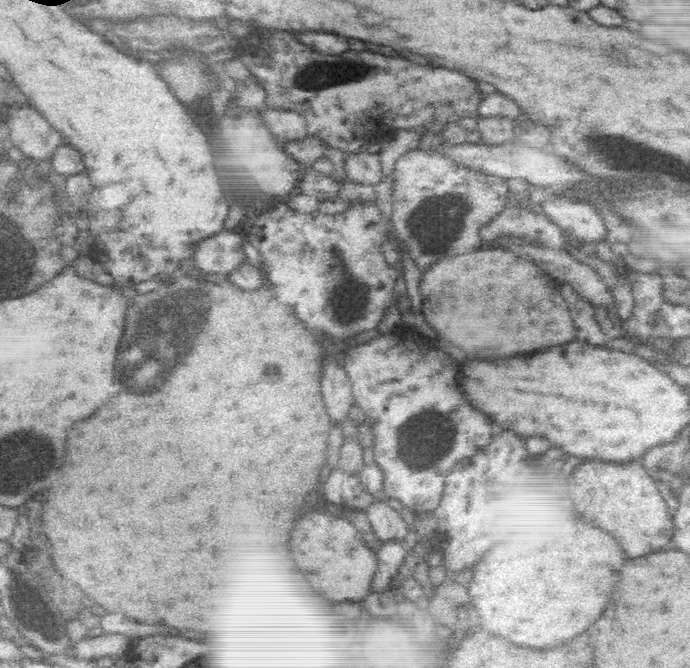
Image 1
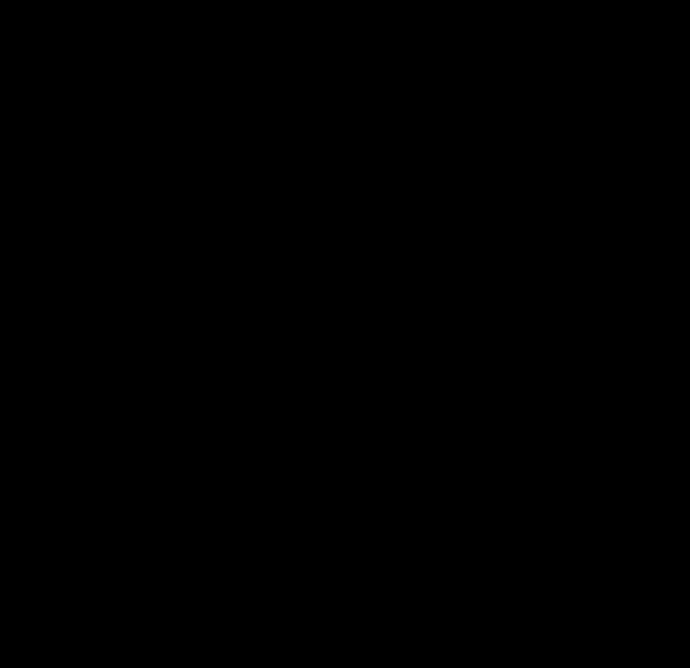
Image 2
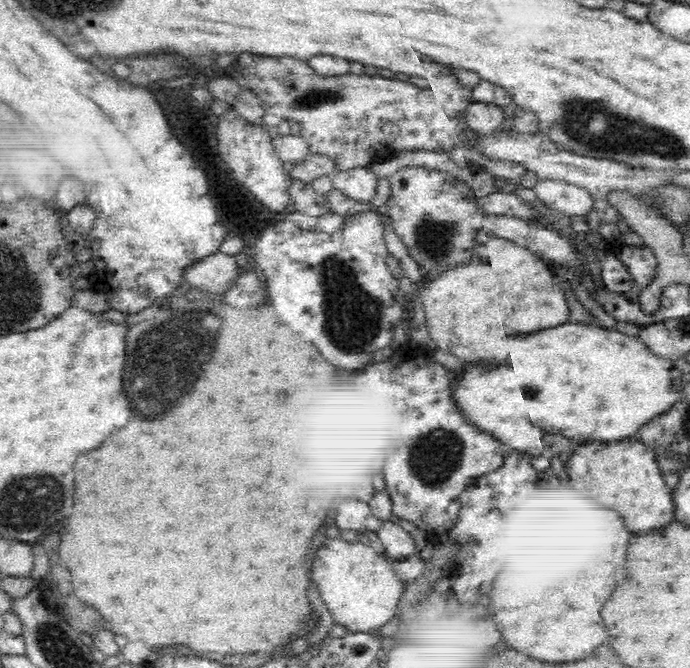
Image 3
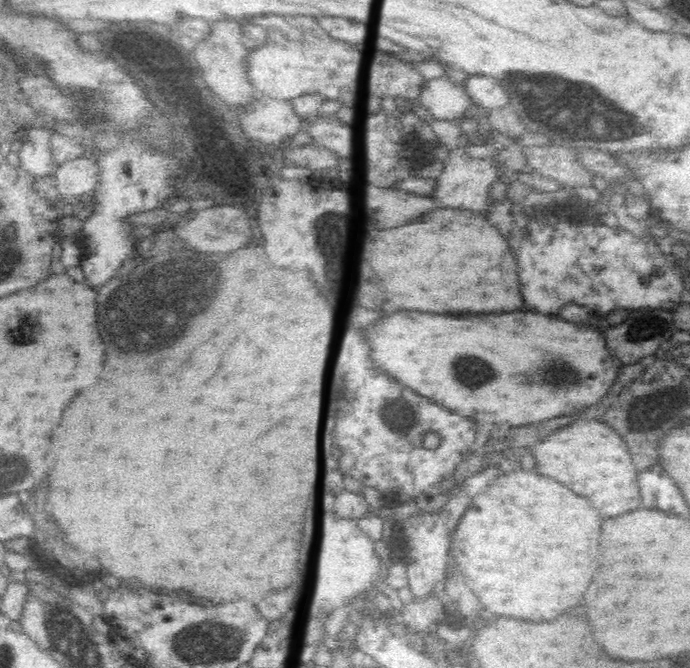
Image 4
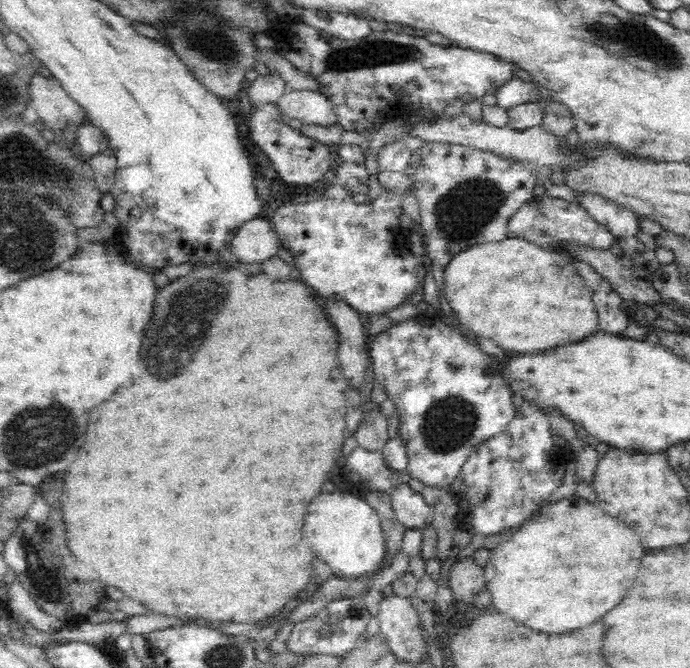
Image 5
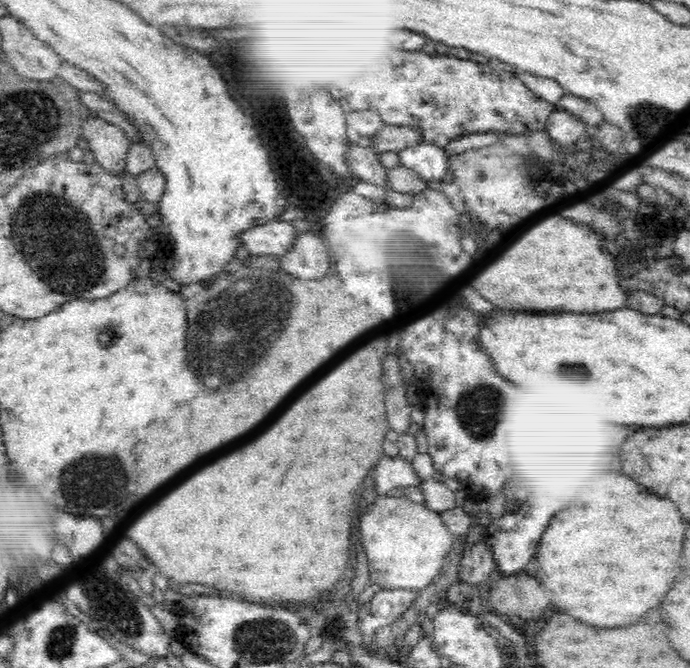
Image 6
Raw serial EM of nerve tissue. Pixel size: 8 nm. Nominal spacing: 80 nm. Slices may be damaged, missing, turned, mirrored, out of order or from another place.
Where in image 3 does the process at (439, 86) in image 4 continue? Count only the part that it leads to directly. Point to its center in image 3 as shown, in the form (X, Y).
(483, 119)

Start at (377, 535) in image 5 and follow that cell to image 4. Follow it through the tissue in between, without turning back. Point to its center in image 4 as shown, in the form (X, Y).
(325, 561)

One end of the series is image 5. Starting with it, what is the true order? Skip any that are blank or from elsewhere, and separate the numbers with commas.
5, 1, 3, 6, 4

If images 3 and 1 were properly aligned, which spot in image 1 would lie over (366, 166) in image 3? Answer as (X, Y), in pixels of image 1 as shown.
(365, 148)

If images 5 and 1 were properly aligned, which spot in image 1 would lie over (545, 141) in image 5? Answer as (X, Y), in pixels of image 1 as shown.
(521, 153)

